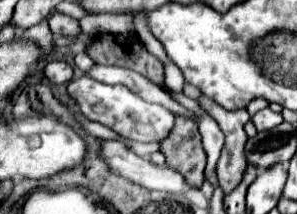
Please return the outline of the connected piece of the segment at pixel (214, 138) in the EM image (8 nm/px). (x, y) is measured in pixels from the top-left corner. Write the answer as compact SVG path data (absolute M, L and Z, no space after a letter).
M169 92L179 104L183 104L189 112L193 112L197 116L197 124L199 124L199 132L203 136L203 148L207 154L207 164L204 171L205 177L212 183L214 188L218 186L218 179L215 172L215 164L221 156L221 148L223 148L223 142L225 142L225 136L223 132L219 130L217 122L197 104L197 100L191 100L183 94L175 94L175 92Z

